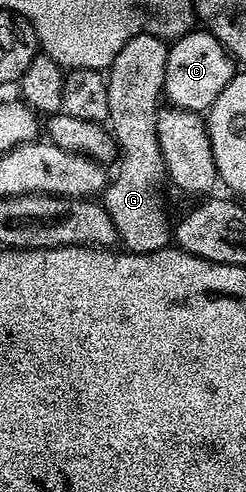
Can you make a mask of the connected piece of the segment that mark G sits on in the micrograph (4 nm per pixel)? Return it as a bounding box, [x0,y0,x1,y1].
[101,34,172,254]

